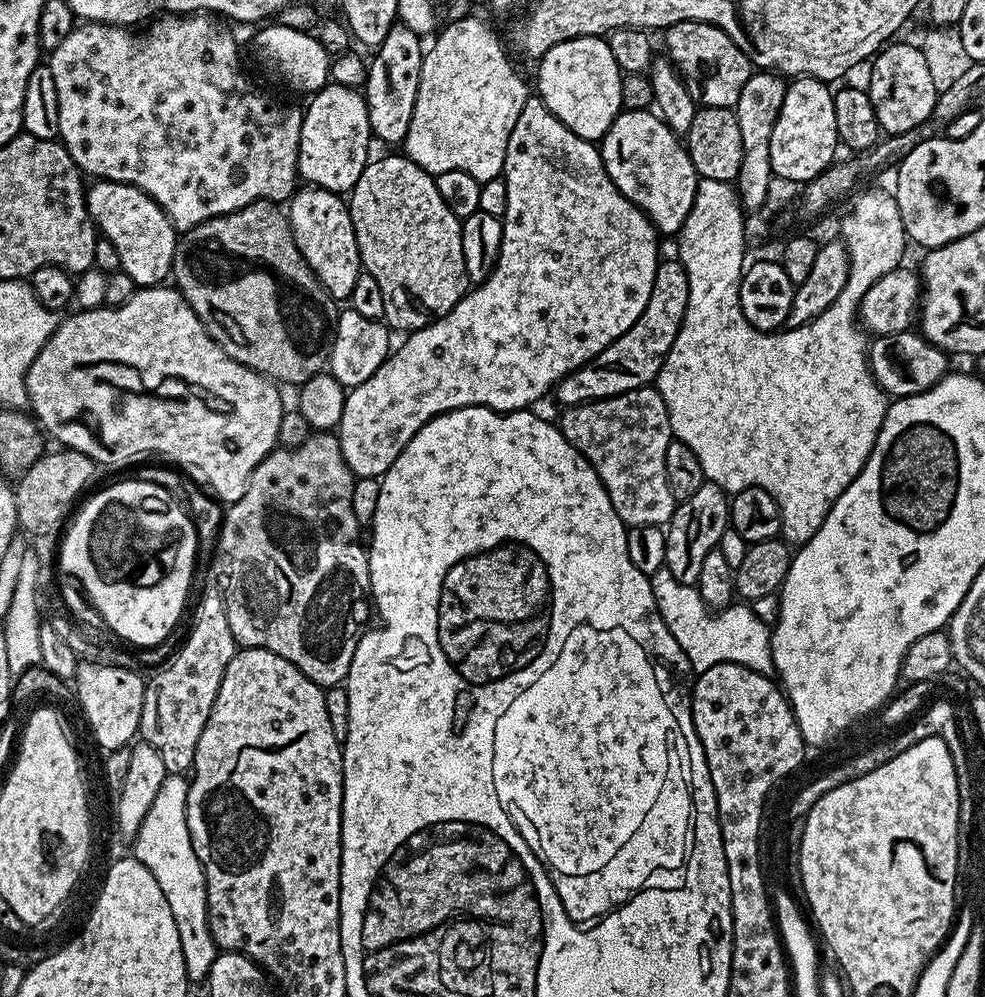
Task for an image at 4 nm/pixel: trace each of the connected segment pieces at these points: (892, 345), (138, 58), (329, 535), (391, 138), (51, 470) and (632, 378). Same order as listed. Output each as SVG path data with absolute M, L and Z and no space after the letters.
M916 330L878 336L868 346L868 368L878 386L892 398L930 391L943 376L949 375L948 360L949 353L934 346Z
M168 14L156 22L149 32L144 32L141 36L135 36L133 29L128 26L80 22L47 57L50 74L54 74L54 90L58 90L58 139L70 158L74 158L85 177L113 180L116 184L141 188L159 208L163 208L172 221L172 227L181 233L189 232L191 228L210 218L224 216L227 212L253 204L255 200L287 201L298 187L296 163L300 153L303 111L299 107L272 108L266 97L256 93L255 86L248 81L248 76L240 65L239 46L236 45L235 38L219 24L219 19L208 14Z
M320 430L308 437L302 446L297 448L277 447L269 452L268 457L250 474L246 494L238 498L224 513L224 525L220 527L220 543L216 545L214 553L214 565L216 564L216 580L218 591L224 597L224 609L226 618L230 622L230 630L234 634L237 645L240 648L265 648L290 662L302 674L310 678L322 689L330 689L343 685L348 679L350 662L354 658L354 650L358 646L362 635L364 623L368 620L368 608L370 612L370 570L368 569L368 554L361 546L358 533L361 525L354 518L354 510L350 506L350 494L354 494L356 480L348 469L346 458L342 454L339 435L328 430Z
M402 23L392 25L390 34L374 50L376 56L368 64L368 78L364 81L362 95L368 107L370 130L377 141L384 144L403 145L414 113L415 98L418 95L419 75L422 74L426 51L422 38L410 26Z
M66 447L56 451L60 452L45 451L44 455L38 458L38 462L25 470L14 484L16 522L29 537L52 536L56 531L59 533L65 527L74 505L81 499L80 491L91 482L92 475L98 471L96 461L86 454Z
M661 259L656 266L654 286L650 286L646 310L638 314L638 322L634 322L626 334L614 338L614 342L610 342L610 346L606 346L606 350L602 350L593 360L560 380L554 389L554 396L561 400L561 405L588 404L592 400L614 398L630 390L649 387L662 370L662 362L666 354L670 354L670 346L674 346L678 330L682 330L682 318L686 318L689 298L690 282L679 259Z

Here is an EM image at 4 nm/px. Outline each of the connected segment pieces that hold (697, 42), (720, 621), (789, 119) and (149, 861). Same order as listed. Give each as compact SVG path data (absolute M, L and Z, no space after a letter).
M678 22L672 24L663 33L664 44L668 47L667 55L674 65L692 76L704 76L708 72L708 80L716 87L717 108L735 109L738 94L742 94L742 86L752 77L754 65L747 54L718 26L706 22Z
M668 568L651 573L650 579L658 614L670 630L672 643L680 647L683 659L692 663L693 673L705 672L710 670L710 666L719 664L741 664L765 674L773 671L769 625L763 624L747 603L733 602L714 615L713 609L702 602L699 590L693 585L678 582Z
M801 76L788 84L788 93L782 102L778 122L774 122L774 134L770 134L770 166L773 177L780 179L781 176L784 180L793 180L797 186L803 186L822 174L837 159L838 130L834 126L833 95L833 89L825 81L816 80L813 76Z
M169 774L164 777L158 794L150 805L142 826L134 837L136 843L135 859L139 860L146 870L158 882L158 890L166 898L166 906L174 916L174 926L178 928L178 942L182 942L182 958L189 981L207 981L210 966L214 966L218 955L216 943L212 941L208 925L208 895L206 878L198 856L190 842L190 830L186 826L186 798L189 781L180 774Z

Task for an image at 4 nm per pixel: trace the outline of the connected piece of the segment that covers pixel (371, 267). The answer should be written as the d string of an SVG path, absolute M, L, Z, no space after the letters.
M404 154L373 159L362 170L358 182L346 200L348 213L354 222L354 234L360 251L363 271L368 272L382 289L383 323L403 334L417 332L419 328L445 316L469 291L466 258L462 258L461 220L442 202L434 176L418 167Z

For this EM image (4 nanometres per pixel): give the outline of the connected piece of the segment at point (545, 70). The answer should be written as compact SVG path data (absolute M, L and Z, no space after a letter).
M583 36L558 42L545 56L539 57L540 89L538 95L578 138L593 142L603 141L604 135L622 111L620 81L622 73L614 54L610 54L607 39Z

